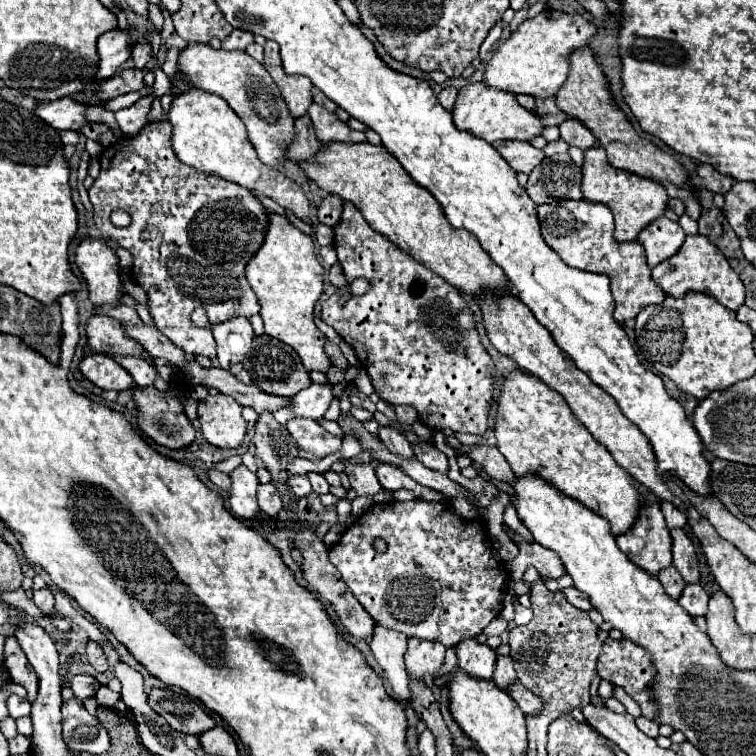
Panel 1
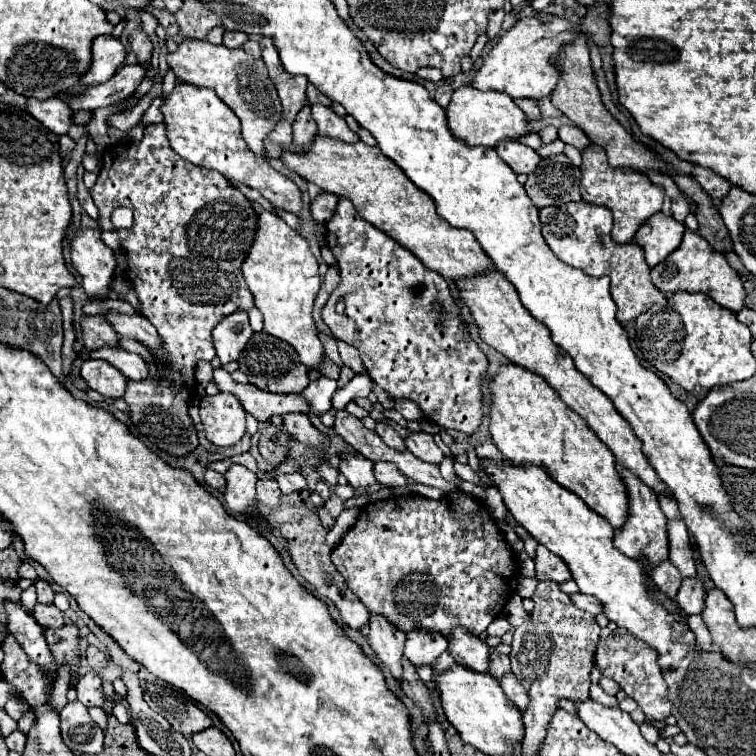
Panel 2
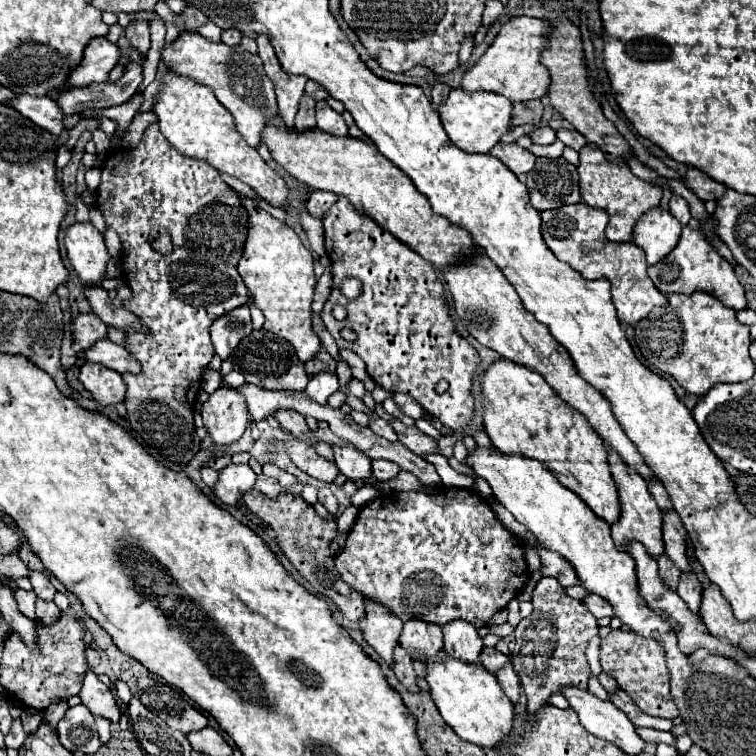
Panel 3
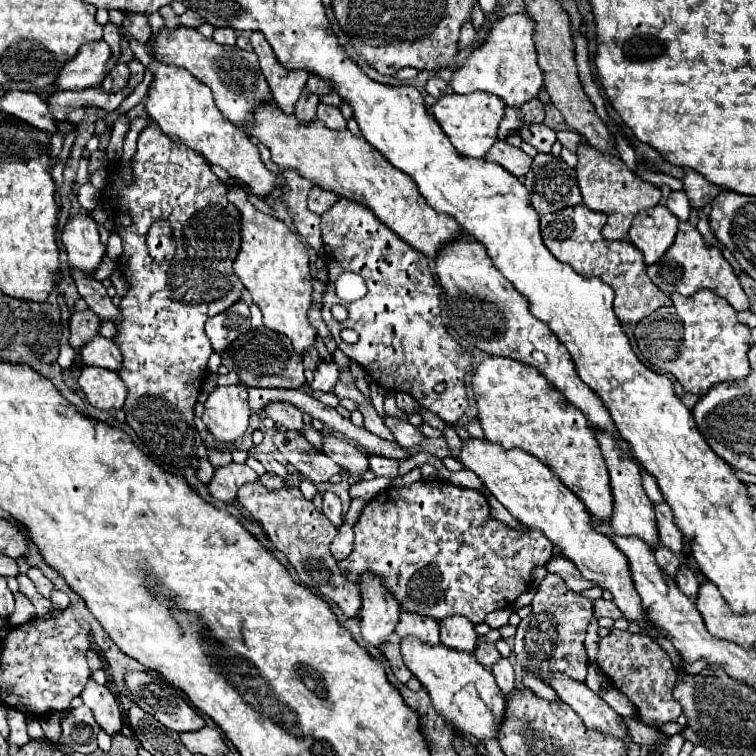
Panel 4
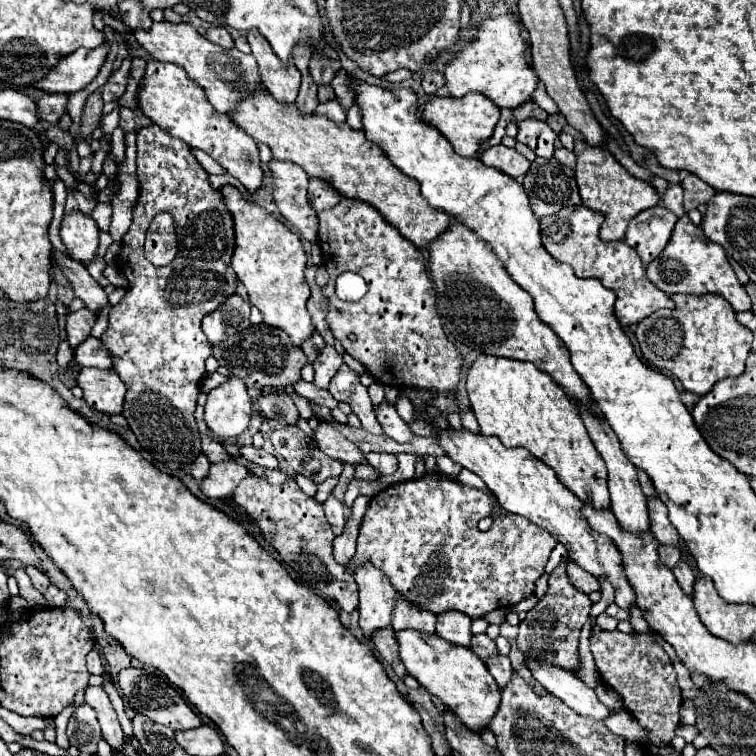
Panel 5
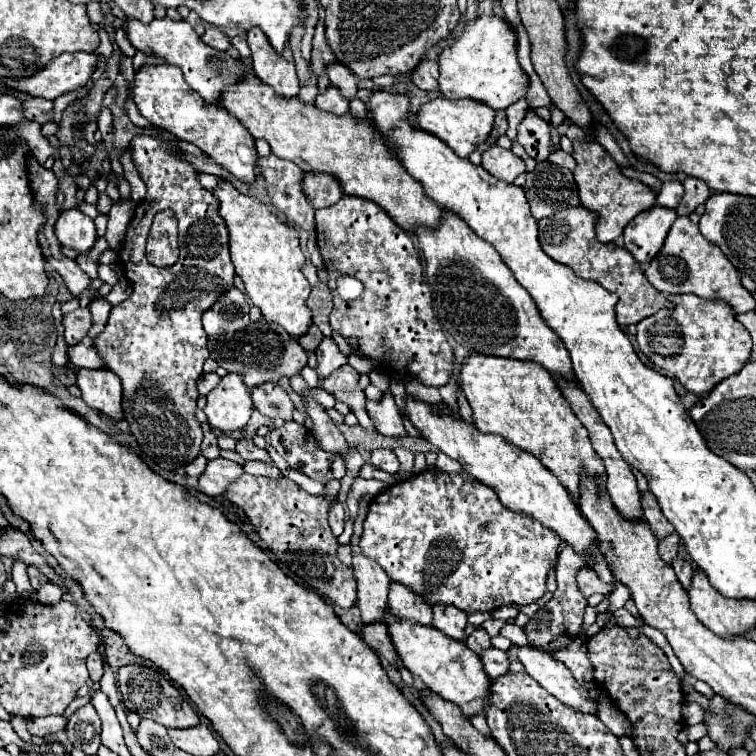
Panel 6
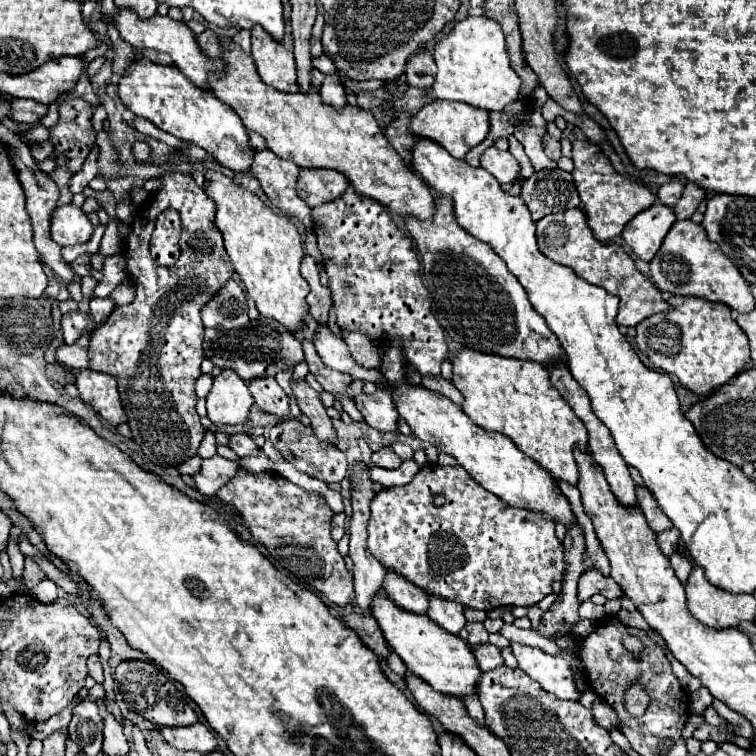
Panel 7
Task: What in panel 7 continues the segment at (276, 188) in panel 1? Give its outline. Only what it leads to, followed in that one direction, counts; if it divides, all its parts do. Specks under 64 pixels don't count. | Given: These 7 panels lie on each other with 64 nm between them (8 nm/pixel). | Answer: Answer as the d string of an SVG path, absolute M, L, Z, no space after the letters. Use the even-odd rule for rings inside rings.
M136 56L134 62L132 62L132 66L130 66L130 70L120 80L118 94L120 94L122 102L136 116L142 116L142 118L150 120L160 130L170 132L172 136L176 136L176 138L180 138L184 142L190 142L190 144L196 144L196 146L204 148L218 164L222 164L224 168L232 170L234 174L246 174L246 172L250 172L250 166L252 166L252 160L254 160L254 152L250 148L248 132L246 132L242 120L238 118L238 114L232 108L228 108L226 104L222 104L212 92L200 92L192 82L186 80L186 76L178 70L178 66L158 66L158 64L150 62L148 58L140 60Z

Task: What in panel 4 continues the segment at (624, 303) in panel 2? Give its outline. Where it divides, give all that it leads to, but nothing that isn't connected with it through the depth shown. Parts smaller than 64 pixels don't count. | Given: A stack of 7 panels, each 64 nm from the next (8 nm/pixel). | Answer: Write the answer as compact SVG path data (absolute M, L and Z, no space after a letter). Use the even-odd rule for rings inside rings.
M584 204L562 208L558 212L540 216L542 240L546 248L560 262L570 264L584 278L598 276L606 284L612 286L612 290L616 292L614 312L620 322L636 324L642 318L646 318L650 312L654 312L656 308L670 306L672 300L648 280L642 252L638 252L638 248L634 248L634 244L630 244L628 240L620 240L620 242L604 240L602 238L604 224L606 224L606 214L590 210Z

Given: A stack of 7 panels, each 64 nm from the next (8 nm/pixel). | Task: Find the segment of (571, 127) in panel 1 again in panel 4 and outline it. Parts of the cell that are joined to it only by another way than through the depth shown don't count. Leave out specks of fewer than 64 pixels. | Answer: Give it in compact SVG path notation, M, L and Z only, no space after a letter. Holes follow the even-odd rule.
M562 130L562 132L556 132L556 136L558 136L558 140L562 142L562 146L566 146L568 150L572 150L572 152L576 152L576 148L580 146L580 134L576 134L576 132L572 132L572 130Z

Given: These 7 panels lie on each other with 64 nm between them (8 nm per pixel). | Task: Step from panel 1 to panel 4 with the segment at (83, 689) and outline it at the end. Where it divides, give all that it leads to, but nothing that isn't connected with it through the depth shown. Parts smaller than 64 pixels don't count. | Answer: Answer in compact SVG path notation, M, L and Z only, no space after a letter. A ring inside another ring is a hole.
M90 678L86 688L82 690L80 698L92 710L96 722L108 734L120 732L120 728L122 728L122 714L120 714L120 710L116 706L116 696L106 686L102 686L102 684L98 684L98 682L94 682Z

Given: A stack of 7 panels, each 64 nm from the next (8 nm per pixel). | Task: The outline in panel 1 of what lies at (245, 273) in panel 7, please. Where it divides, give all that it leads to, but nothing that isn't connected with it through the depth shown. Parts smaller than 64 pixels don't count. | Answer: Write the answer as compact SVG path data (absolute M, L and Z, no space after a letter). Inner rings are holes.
M272 214L266 240L246 266L246 278L258 296L264 332L292 346L308 372L328 372L332 366L324 350L328 338L316 328L312 316L314 304L324 292L324 268L314 256L312 238L300 232L286 216Z

